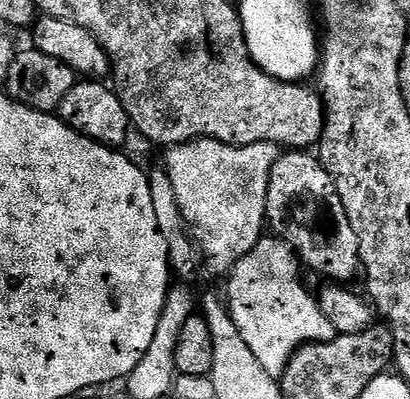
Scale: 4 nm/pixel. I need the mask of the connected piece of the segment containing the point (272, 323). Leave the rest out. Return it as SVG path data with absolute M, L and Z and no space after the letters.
M266 234L249 254L240 258L240 262L236 262L236 266L228 273L228 279L230 279L230 285L226 288L227 294L230 295L228 307L231 318L236 322L236 330L240 338L248 342L248 350L256 354L256 362L260 362L260 366L264 366L264 370L268 370L268 374L275 378L281 377L292 354L298 348L303 348L305 344L329 342L336 335L332 322L328 322L322 307L318 305L315 293L310 293L302 285L302 280L298 277L298 268L300 269L300 261L289 246L283 240Z

